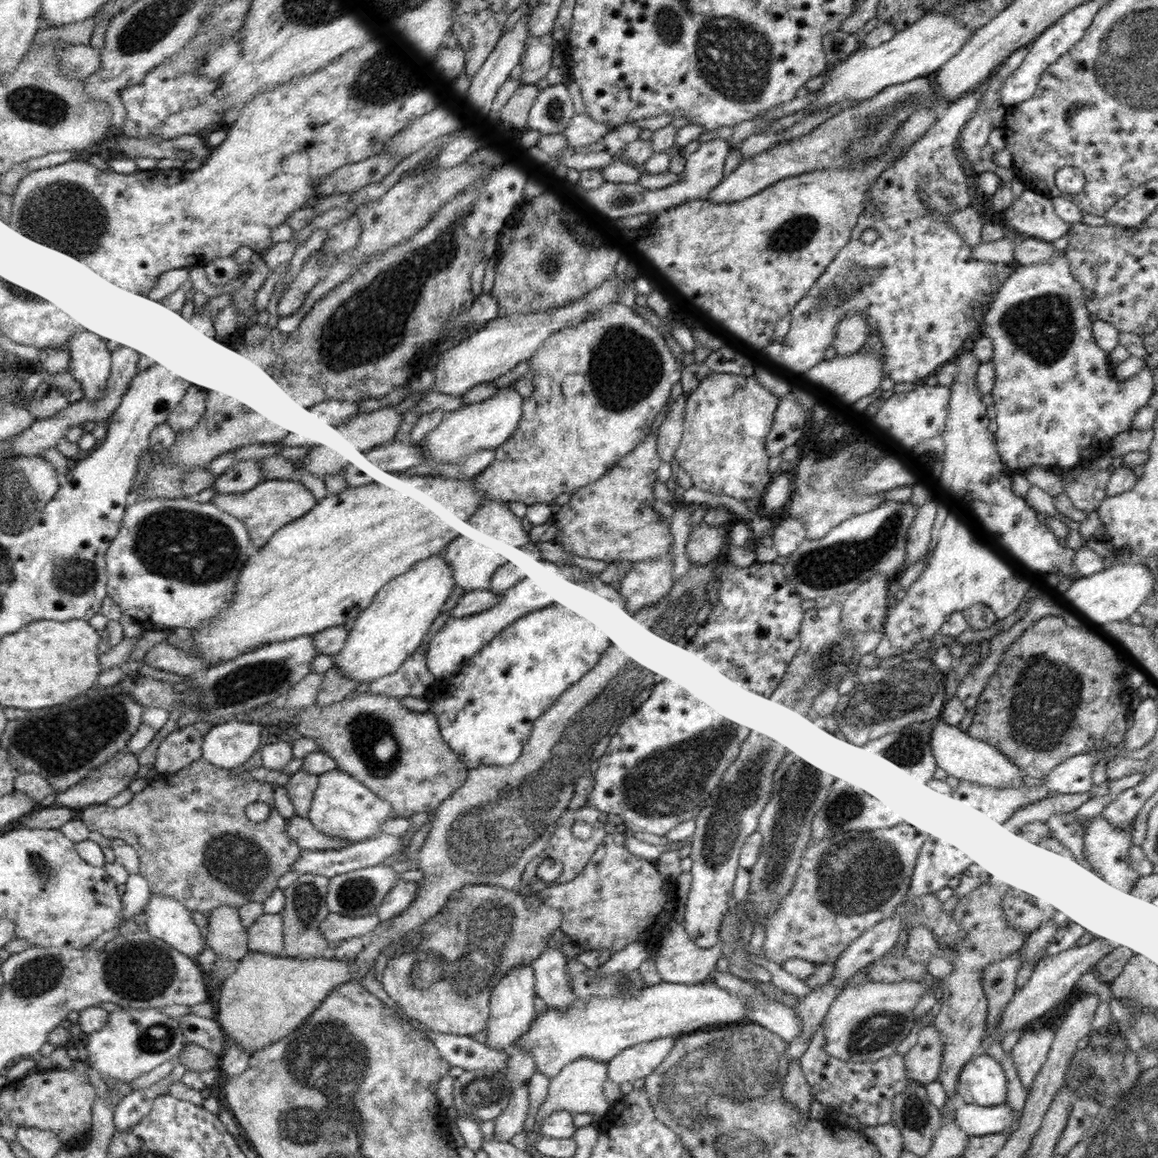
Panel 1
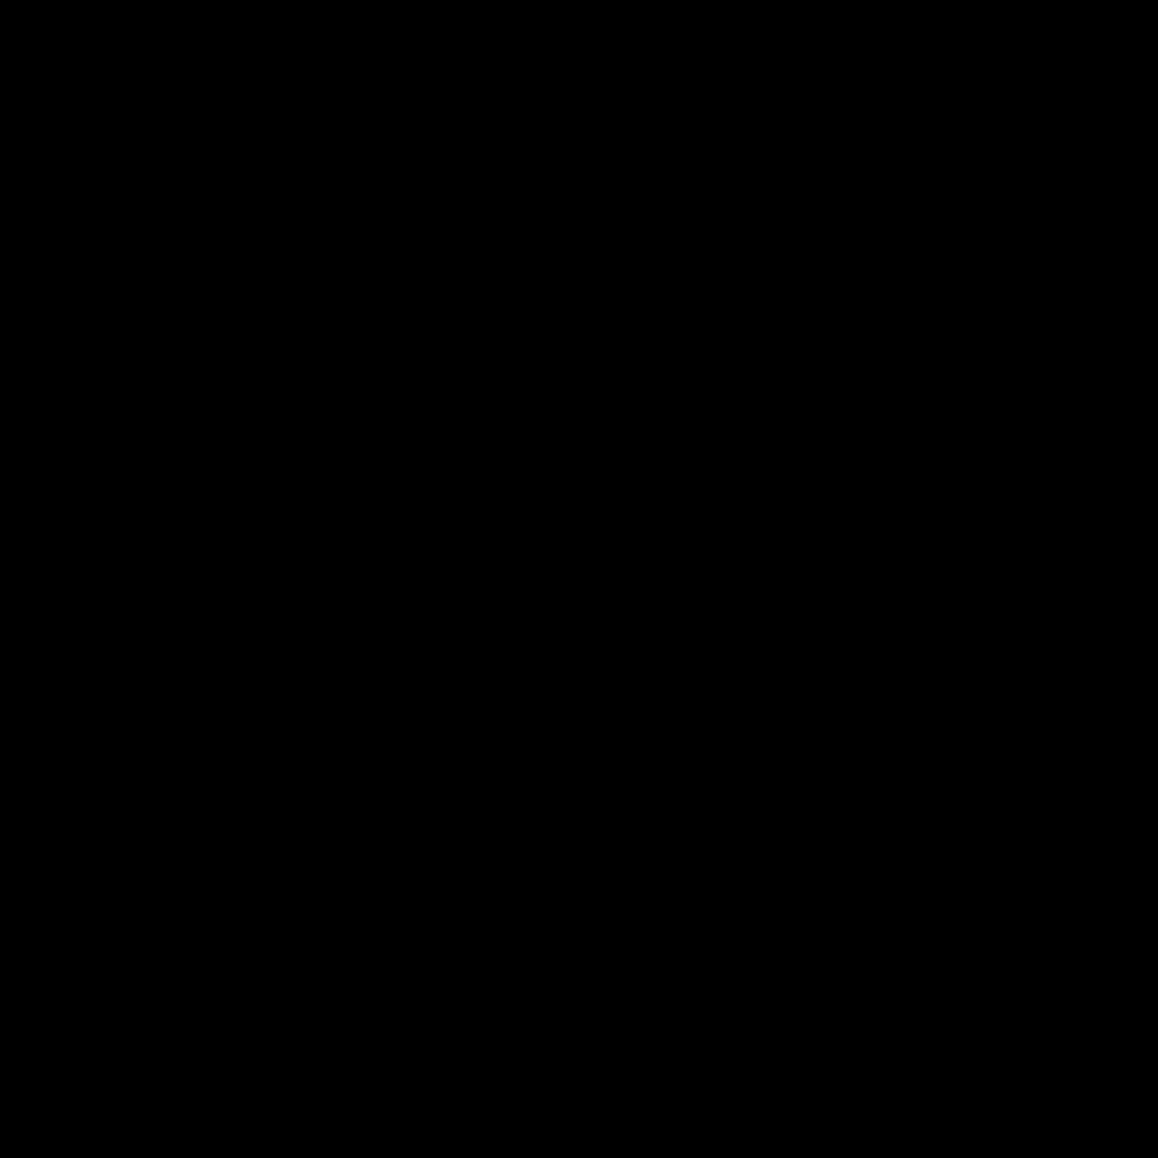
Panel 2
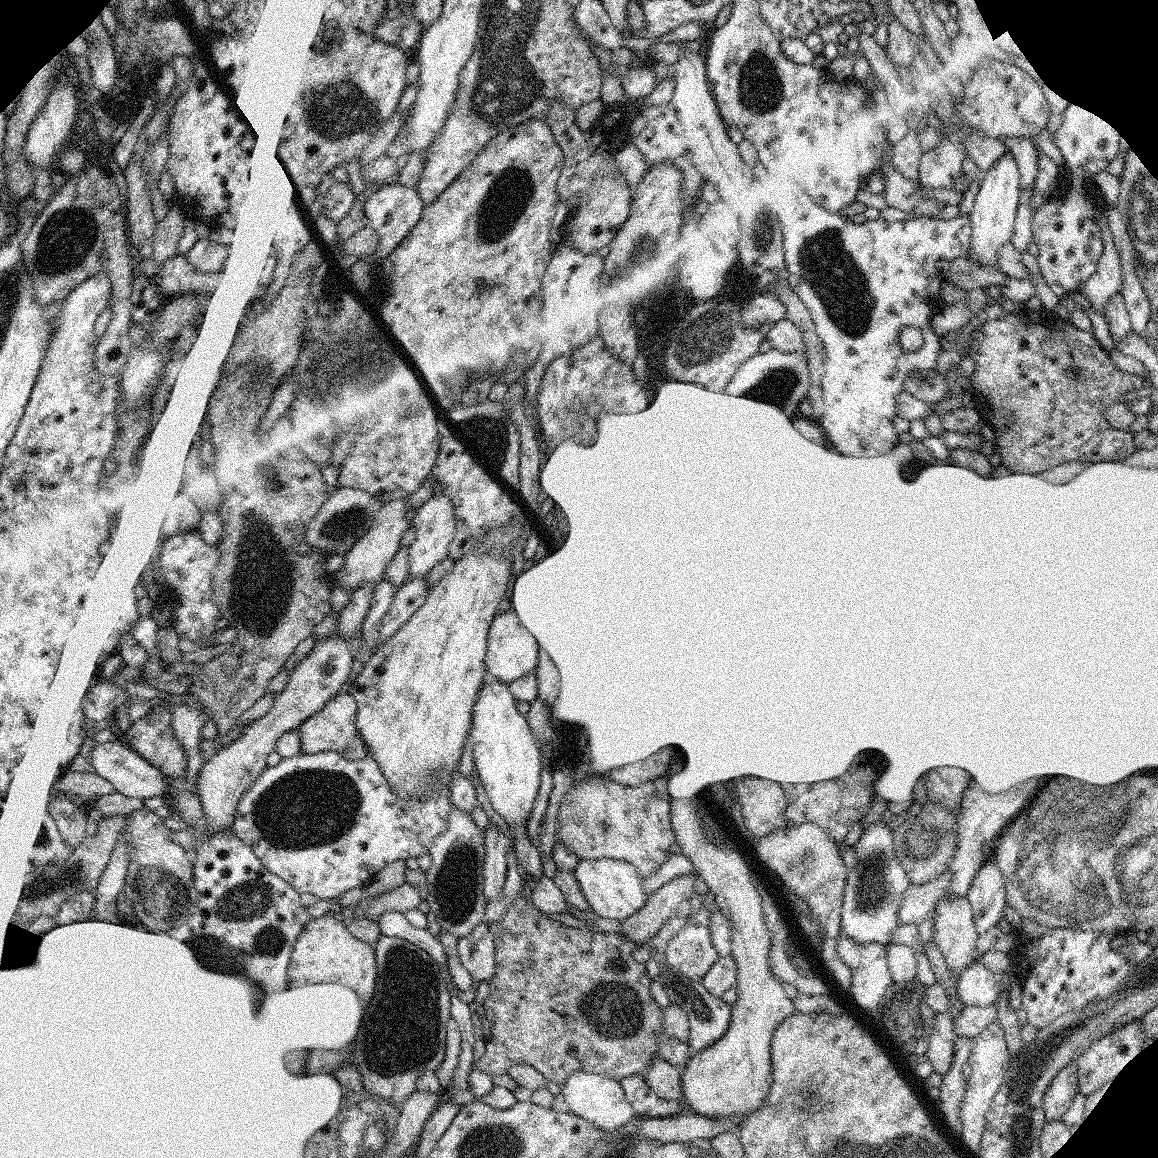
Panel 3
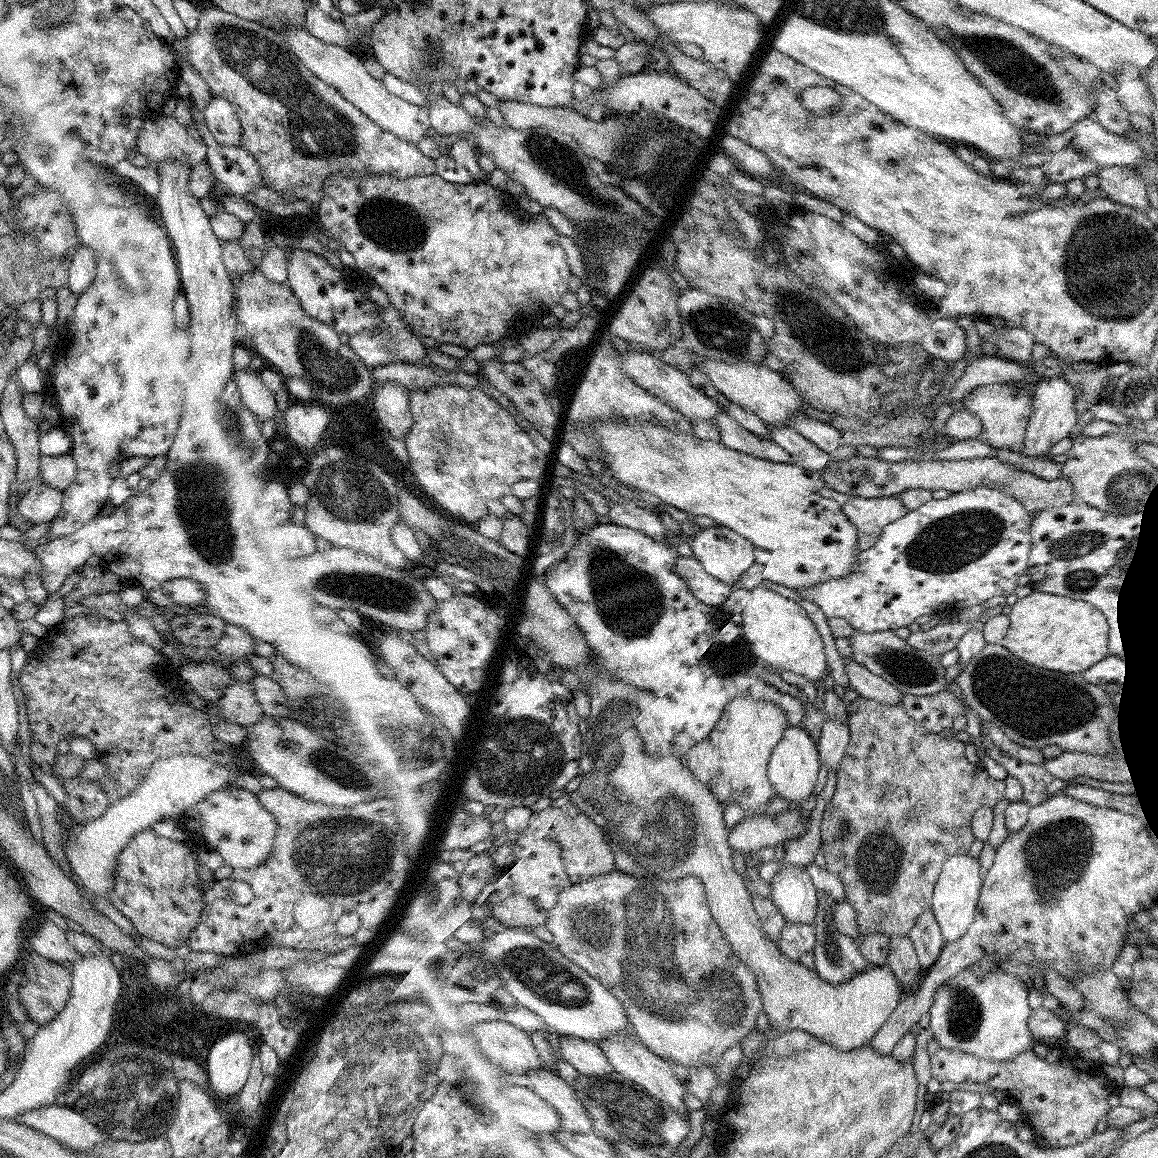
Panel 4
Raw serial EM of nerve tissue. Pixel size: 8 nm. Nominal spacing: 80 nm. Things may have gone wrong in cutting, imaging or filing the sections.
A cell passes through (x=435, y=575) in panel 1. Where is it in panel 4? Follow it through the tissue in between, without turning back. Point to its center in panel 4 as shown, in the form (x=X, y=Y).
(x=780, y=634)

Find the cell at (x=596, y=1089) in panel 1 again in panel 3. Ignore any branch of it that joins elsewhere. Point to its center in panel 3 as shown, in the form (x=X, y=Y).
(x=957, y=934)

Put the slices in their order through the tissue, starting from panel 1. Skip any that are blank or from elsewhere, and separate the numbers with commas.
1, 3, 4

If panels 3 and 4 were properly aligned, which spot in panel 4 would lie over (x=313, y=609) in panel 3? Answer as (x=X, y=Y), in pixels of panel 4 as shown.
(x=816, y=392)

